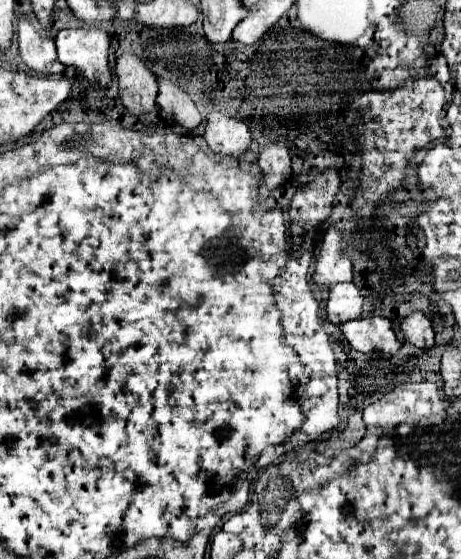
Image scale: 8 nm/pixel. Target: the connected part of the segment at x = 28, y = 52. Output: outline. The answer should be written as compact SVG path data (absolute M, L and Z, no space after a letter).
M25 16L19 18L17 24L17 40L19 40L19 56L25 66L29 66L37 74L61 74L65 66L57 62L55 42L47 38L43 30L37 30Z

